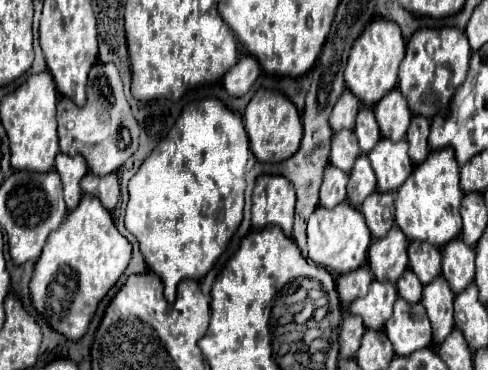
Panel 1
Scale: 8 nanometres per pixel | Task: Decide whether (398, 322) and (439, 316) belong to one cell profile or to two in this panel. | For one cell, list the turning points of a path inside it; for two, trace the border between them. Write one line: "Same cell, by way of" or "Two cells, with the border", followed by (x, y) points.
Two cells, with the border (421, 302), (422, 306), (424, 306), (425, 311), (427, 312), (428, 318), (430, 319), (430, 324), (432, 325), (433, 340), (430, 344), (430, 347)

